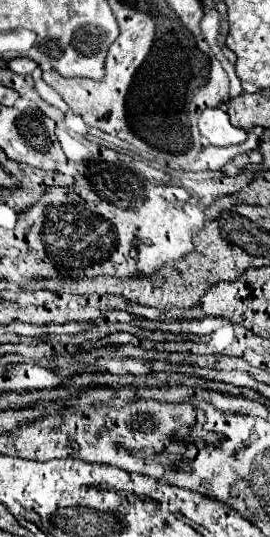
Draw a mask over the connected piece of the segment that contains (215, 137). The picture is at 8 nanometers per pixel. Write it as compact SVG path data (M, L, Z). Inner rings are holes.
M223 105L205 109L199 117L199 129L201 129L201 135L207 137L209 143L217 147L241 145L247 139L247 133L243 129L237 129L231 125Z

